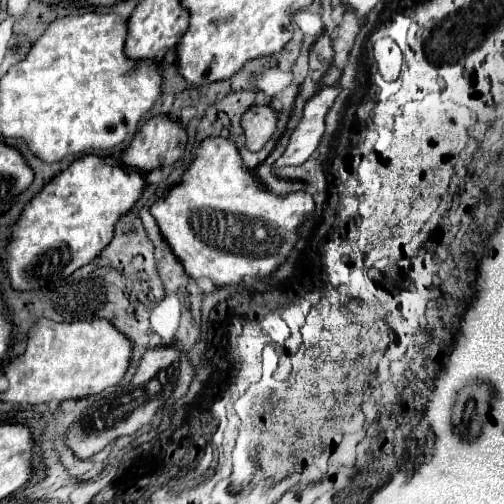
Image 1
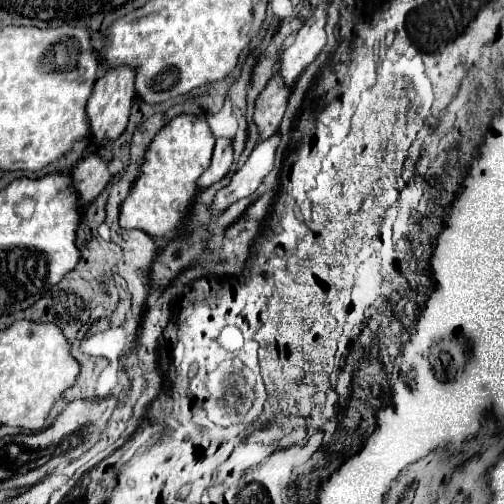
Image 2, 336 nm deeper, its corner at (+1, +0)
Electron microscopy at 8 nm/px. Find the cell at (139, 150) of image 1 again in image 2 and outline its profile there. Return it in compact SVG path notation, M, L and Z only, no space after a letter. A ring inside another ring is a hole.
M87 153L73 169L71 183L79 193L79 205L87 207L109 183L111 173L107 169L107 161L95 153Z

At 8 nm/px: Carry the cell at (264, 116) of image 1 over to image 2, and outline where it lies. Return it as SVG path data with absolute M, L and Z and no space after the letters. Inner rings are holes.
M217 139L211 165L209 165L209 169L197 179L197 189L203 191L203 189L207 189L209 185L221 181L221 179L229 173L231 163L233 163L233 147L231 147L231 141L229 141L229 139Z

